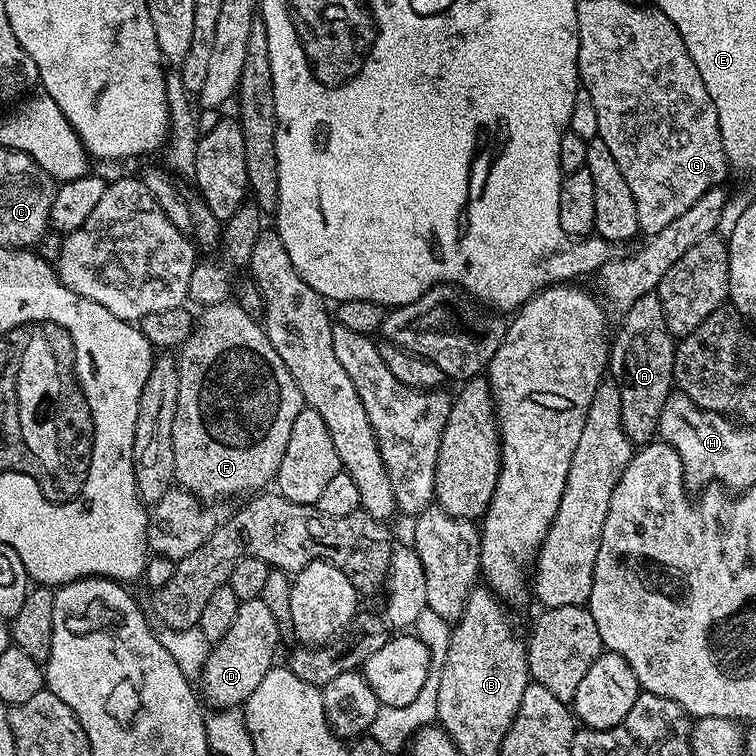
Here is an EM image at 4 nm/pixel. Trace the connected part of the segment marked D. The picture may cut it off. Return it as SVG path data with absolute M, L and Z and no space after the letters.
M259 598L241 600L238 614L234 614L234 626L230 626L223 638L211 645L204 668L199 672L198 684L201 684L203 699L208 699L216 710L235 709L246 703L250 694L254 694L254 689L262 683L266 670L273 668L275 660L272 659L276 656L280 639L280 627L278 622L274 622L274 614L270 614L266 602Z

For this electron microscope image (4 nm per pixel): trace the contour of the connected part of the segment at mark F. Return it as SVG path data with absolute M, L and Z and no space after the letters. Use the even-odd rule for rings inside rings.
M235 302L209 304L201 312L204 313L195 321L190 338L184 343L176 360L180 381L178 382L178 410L174 410L174 470L176 471L174 480L179 487L191 492L202 502L228 502L224 500L230 499L231 496L240 496L243 492L259 493L275 481L278 466L282 466L282 454L286 454L286 442L290 442L290 429L294 426L294 418L298 418L298 414L306 405L290 370L286 370L286 362L278 358L278 350L264 333L261 321L253 313L242 310L242 306Z

